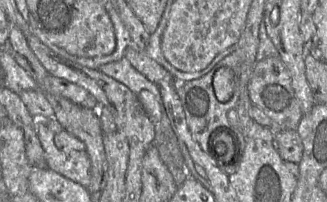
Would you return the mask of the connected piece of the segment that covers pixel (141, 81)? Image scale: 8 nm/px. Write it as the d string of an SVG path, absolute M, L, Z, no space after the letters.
M125 56L118 61L101 65L99 71L124 84L136 95L141 90L148 90L161 101L159 86L137 71Z

